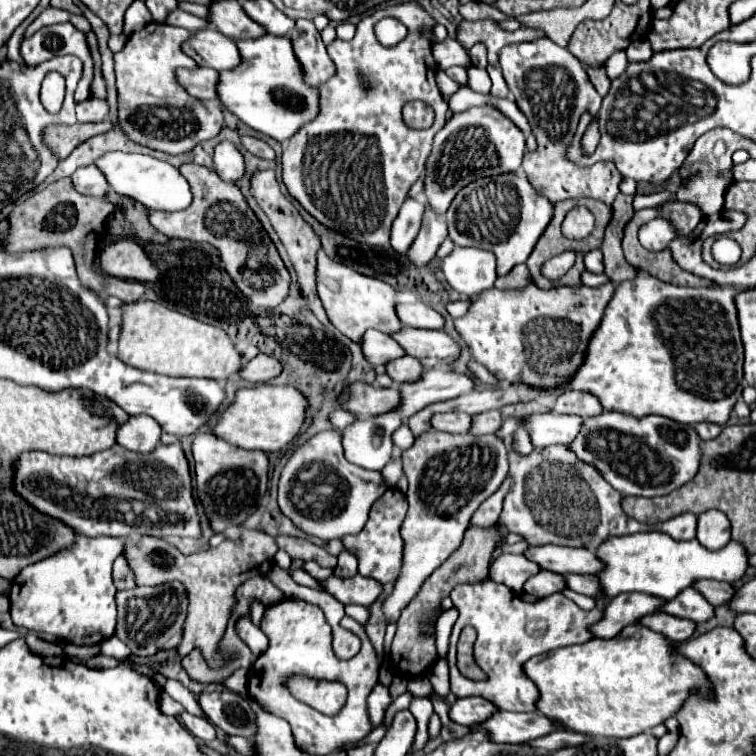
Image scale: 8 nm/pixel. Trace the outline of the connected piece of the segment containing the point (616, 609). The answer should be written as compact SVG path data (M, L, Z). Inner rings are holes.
M640 592L618 594L604 610L604 618L592 626L592 632L598 634L600 638L614 638L626 626L638 624L644 616L660 612L664 604L666 604L664 598L652 598L650 594Z

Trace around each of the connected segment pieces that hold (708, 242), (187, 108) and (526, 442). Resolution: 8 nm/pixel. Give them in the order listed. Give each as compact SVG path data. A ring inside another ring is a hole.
M720 236L707 238L702 246L702 258L704 258L704 262L708 264L708 266L712 266L712 268L720 268L718 266L718 262L712 258L712 244L719 238Z
M150 22L144 26L144 30L132 34L126 42L126 46L114 56L114 68L116 68L116 86L118 86L118 118L120 128L138 144L144 144L154 150L162 150L168 154L184 154L190 152L194 146L198 146L204 140L210 140L220 134L224 128L224 114L220 100L198 100L192 98L178 82L176 82L176 70L186 68L194 70L198 64L188 58L188 54L182 52L182 42L188 40L192 32L168 24ZM152 68L160 68L160 72L168 78L168 82L152 82Z
M520 427L516 430L513 434L512 441L512 448L522 455L528 455L534 448L528 434L528 430L524 427Z

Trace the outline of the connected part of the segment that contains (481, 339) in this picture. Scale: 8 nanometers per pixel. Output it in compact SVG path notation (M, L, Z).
M532 282L524 290L490 288L482 292L468 314L454 320L454 324L468 344L472 358L484 364L500 380L554 388L568 382L582 364L586 344L598 328L612 296L612 282L598 288L560 286L540 290Z

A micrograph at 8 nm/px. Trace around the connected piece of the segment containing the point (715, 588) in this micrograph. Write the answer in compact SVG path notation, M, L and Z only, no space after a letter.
M698 580L694 584L694 588L698 592L702 592L708 602L712 602L714 606L720 606L720 604L728 604L734 596L734 586L728 584L728 582L716 582L716 580Z

